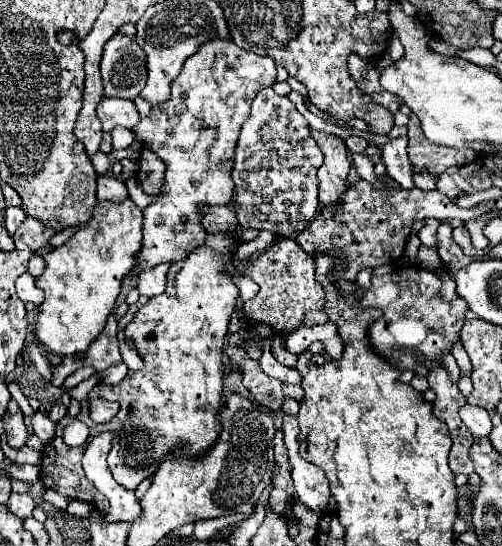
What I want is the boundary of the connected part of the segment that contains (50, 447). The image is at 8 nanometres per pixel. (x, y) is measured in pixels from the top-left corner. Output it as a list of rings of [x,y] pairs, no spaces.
[[[57,428],[55,438],[51,440],[51,444],[45,444],[43,448],[43,460],[41,460],[41,472],[39,472],[39,480],[63,494],[65,498],[71,500],[85,500],[89,504],[93,504],[101,514],[107,512],[107,498],[103,498],[97,490],[93,490],[91,482],[85,478],[83,470],[81,470],[81,452],[85,450],[81,448],[71,448],[67,444],[61,444],[61,434],[63,428]]]

